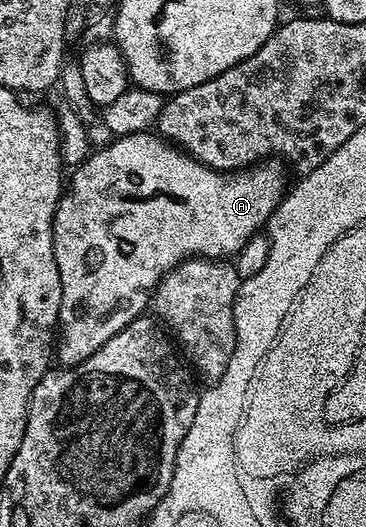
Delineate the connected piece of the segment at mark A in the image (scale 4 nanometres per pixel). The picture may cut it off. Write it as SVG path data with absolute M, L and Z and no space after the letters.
M155 131L135 132L129 136L117 136L104 147L97 147L82 164L75 165L72 176L72 185L67 185L66 191L61 195L58 206L52 214L52 259L58 266L60 275L60 319L58 321L58 343L54 348L55 359L63 367L74 368L77 364L86 362L101 348L114 334L118 334L130 322L139 316L145 315L153 293L159 282L168 272L174 270L179 264L193 257L203 257L206 260L227 261L230 256L236 256L252 240L256 231L263 229L274 210L280 205L286 195L284 188L284 172L286 168L280 162L261 162L250 168L241 168L234 172L216 172L207 168L203 162L196 160L187 152L169 144L163 136Z

